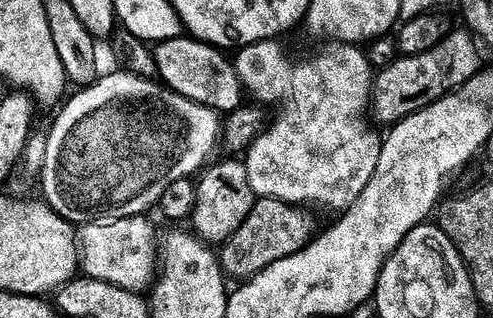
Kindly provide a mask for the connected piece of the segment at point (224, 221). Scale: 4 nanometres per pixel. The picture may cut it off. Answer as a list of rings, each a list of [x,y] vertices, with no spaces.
[[[242,161],[219,162],[216,166],[213,165],[208,165],[198,179],[195,187],[195,207],[190,212],[189,222],[195,225],[194,233],[203,242],[223,244],[242,228],[243,221],[251,215],[257,205],[257,197],[250,187],[249,172]]]

